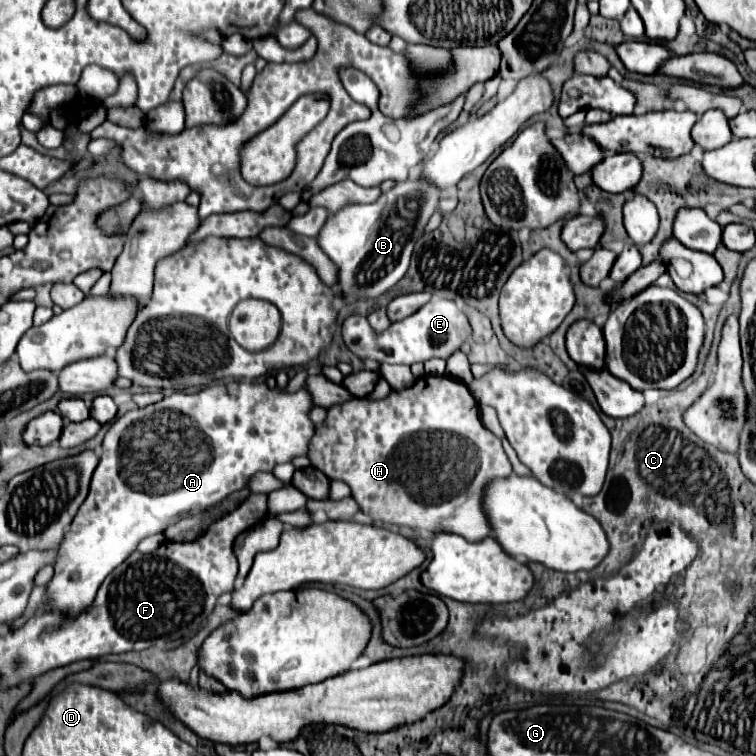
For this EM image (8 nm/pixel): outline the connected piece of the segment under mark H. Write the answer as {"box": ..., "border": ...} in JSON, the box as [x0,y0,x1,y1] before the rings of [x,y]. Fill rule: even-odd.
{"box":[306,375,512,541],"border":[[[422,375],[414,381],[412,389],[390,393],[382,401],[354,397],[352,401],[344,401],[344,405],[332,405],[326,411],[326,419],[314,425],[314,429],[316,433],[306,453],[312,467],[328,479],[348,483],[352,499],[372,519],[396,527],[456,533],[468,541],[482,541],[490,535],[492,529],[480,505],[484,485],[488,479],[508,477],[512,465],[502,449],[502,441],[482,425],[476,399],[462,381],[450,375]]]}

